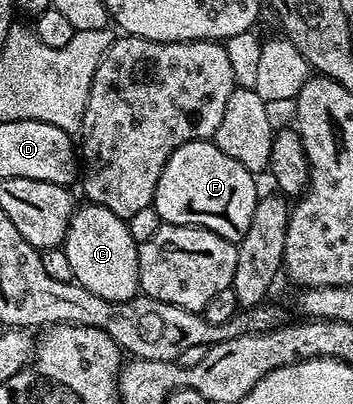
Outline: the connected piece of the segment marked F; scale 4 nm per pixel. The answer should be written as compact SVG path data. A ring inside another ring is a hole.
M200 139L179 145L171 153L159 177L153 207L162 223L202 227L237 244L251 226L251 213L255 213L257 201L254 172L243 169L239 161L227 157L212 141Z

